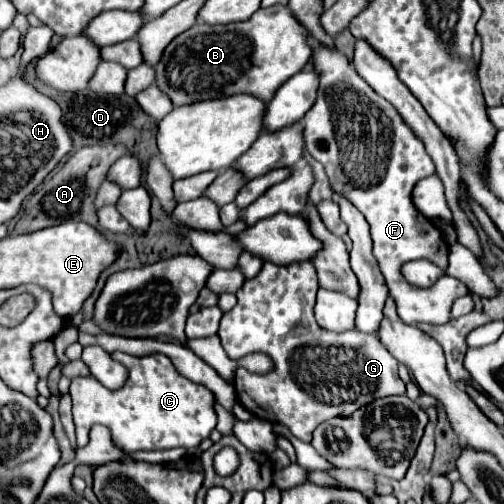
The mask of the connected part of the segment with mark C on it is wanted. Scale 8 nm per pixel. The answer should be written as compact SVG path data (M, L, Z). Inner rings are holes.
M121 351L111 353L117 361L121 361L129 369L129 379L119 391L109 391L103 387L97 379L93 377L75 377L69 389L69 395L73 399L73 421L75 421L75 431L77 431L77 447L87 445L89 441L89 429L93 425L105 425L111 429L113 441L123 449L123 451L155 451L155 449L171 449L171 447L197 447L217 425L217 415L215 415L215 395L199 383L189 381L187 377L179 375L177 369L173 367L171 359L161 353L145 355L145 357L133 357Z

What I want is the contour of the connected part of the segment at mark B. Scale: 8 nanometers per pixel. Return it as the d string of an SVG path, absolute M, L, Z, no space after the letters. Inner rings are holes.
M287 5L259 9L243 23L197 23L167 45L161 61L155 65L155 83L171 97L175 107L235 93L249 93L269 103L275 91L309 61L311 47L307 47L307 35L309 31L295 15L291 17Z

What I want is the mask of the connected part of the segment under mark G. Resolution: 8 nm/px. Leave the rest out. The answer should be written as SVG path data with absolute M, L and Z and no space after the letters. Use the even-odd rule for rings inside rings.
M311 261L291 263L287 267L275 267L275 263L265 263L261 273L249 279L237 291L237 305L223 315L219 327L219 337L229 357L241 359L249 353L265 353L273 361L273 369L263 375L251 373L243 367L237 369L235 375L237 401L245 409L249 409L257 419L287 425L289 431L305 443L311 441L311 433L319 423L339 415L351 415L359 407L379 397L405 393L405 383L397 375L395 357L383 347L383 343L375 335L361 335L359 329L355 327L351 331L331 333L323 331L317 325L313 317L317 283L319 283L317 271Z

